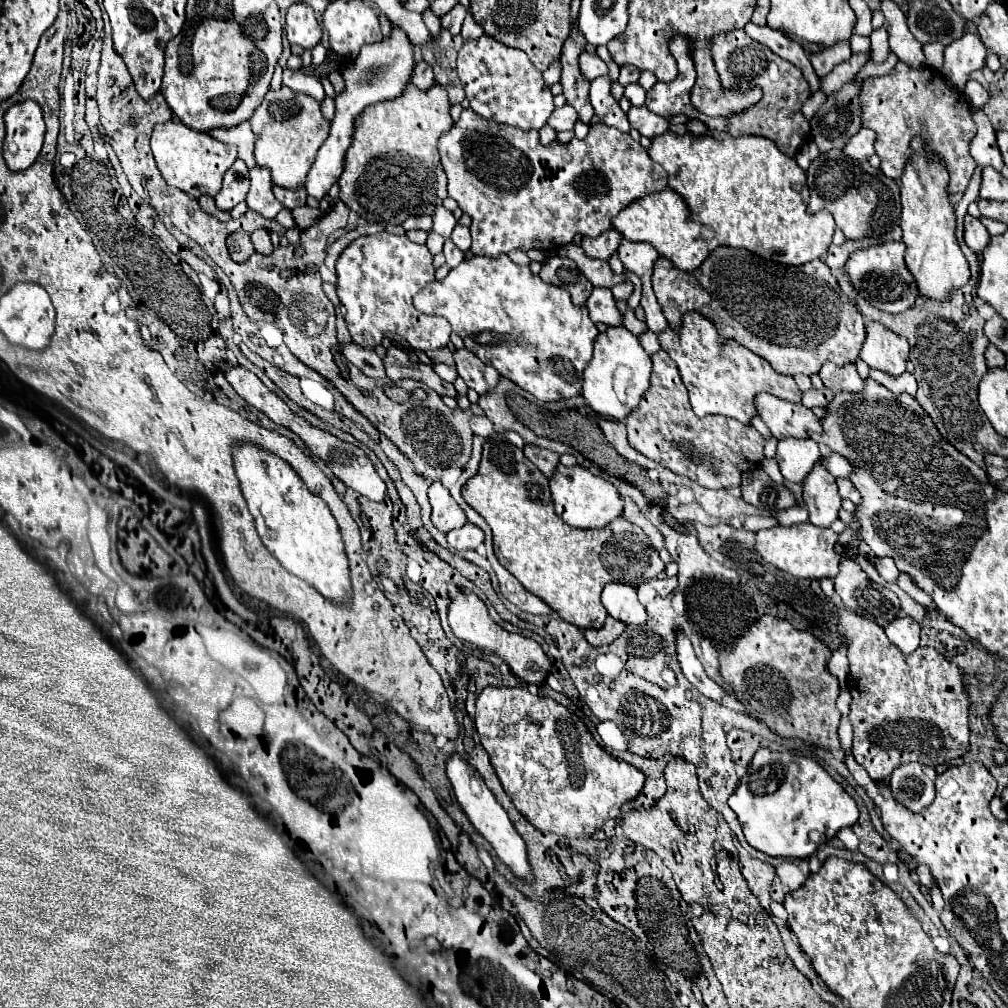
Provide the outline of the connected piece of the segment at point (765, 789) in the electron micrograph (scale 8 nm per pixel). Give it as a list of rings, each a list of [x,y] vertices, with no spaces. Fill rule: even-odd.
[[[759,748],[755,752],[747,774],[741,778],[737,790],[729,796],[729,808],[737,814],[749,846],[773,858],[809,858],[841,828],[853,826],[859,818],[855,800],[813,758],[793,752],[773,752],[769,748]]]

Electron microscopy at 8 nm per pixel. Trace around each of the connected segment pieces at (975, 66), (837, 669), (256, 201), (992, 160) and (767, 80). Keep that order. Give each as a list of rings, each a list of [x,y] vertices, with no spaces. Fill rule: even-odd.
[[[967,32],[963,38],[959,38],[955,44],[949,44],[943,52],[943,76],[949,80],[949,84],[963,92],[969,74],[975,70],[981,70],[985,66],[985,46],[979,40],[977,34]]]
[[[841,640],[841,646],[837,650],[833,650],[827,666],[829,666],[829,672],[839,678],[841,688],[845,688],[847,678],[849,678],[849,662],[847,662],[847,644],[845,644],[845,640]]]
[[[255,166],[249,170],[249,180],[251,180],[251,190],[247,194],[249,208],[263,214],[265,218],[275,218],[283,206],[281,206],[281,202],[277,202],[273,190],[271,190],[273,188],[271,172],[267,168]]]
[[[973,108],[973,120],[977,122],[977,134],[971,142],[971,156],[979,166],[993,166],[1001,172],[1003,158],[999,154],[999,146],[995,140],[995,130],[981,108]]]
[[[733,30],[727,34],[719,34],[713,42],[713,58],[725,88],[747,90],[751,86],[761,86],[763,98],[743,114],[735,114],[729,118],[713,120],[713,128],[725,130],[731,136],[765,136],[771,138],[783,154],[791,158],[797,154],[801,144],[809,138],[809,122],[801,114],[803,102],[811,96],[809,84],[803,78],[801,70],[791,62],[773,54],[765,44],[755,42],[745,34],[745,30]],[[721,122],[721,126],[717,124]]]

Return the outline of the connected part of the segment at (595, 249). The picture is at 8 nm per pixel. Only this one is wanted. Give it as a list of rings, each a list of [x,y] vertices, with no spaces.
[[[611,228],[605,234],[597,236],[597,238],[583,238],[581,240],[581,248],[585,250],[585,254],[589,258],[599,258],[599,260],[609,260],[609,256],[613,256],[617,252],[621,244],[621,234]]]

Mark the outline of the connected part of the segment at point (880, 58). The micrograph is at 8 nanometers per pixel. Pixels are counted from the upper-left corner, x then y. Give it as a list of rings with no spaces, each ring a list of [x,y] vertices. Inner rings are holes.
[[[879,28],[879,30],[873,30],[871,32],[871,58],[875,62],[885,62],[887,60],[887,54],[889,54],[889,42],[887,42],[889,34],[885,28]]]

